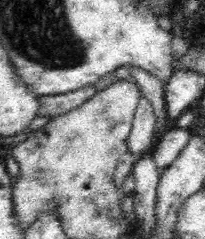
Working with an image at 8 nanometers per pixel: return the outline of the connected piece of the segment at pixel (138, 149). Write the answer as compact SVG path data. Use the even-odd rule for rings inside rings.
M140 93L140 103L136 107L132 129L128 135L128 151L132 155L142 156L148 148L152 148L153 135L157 127L157 117L152 104Z

